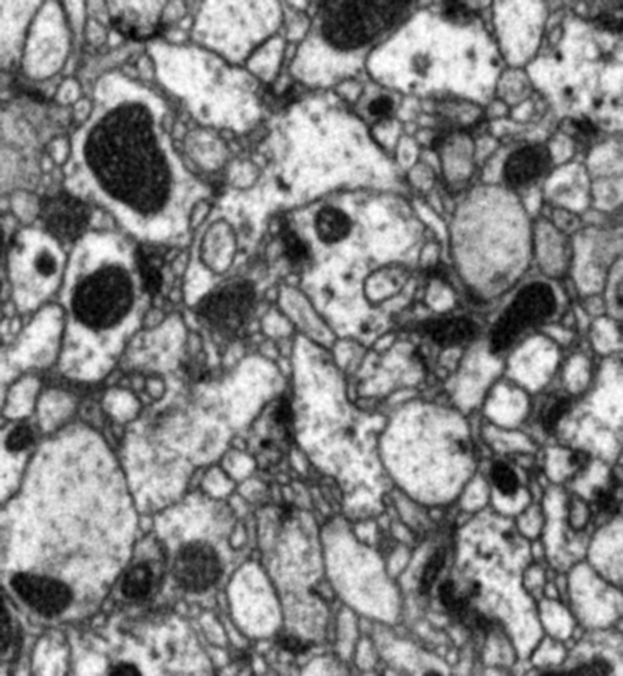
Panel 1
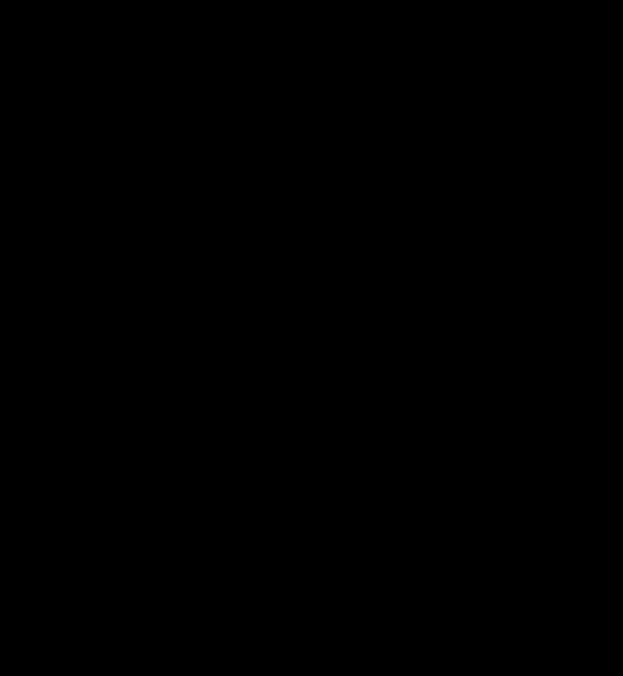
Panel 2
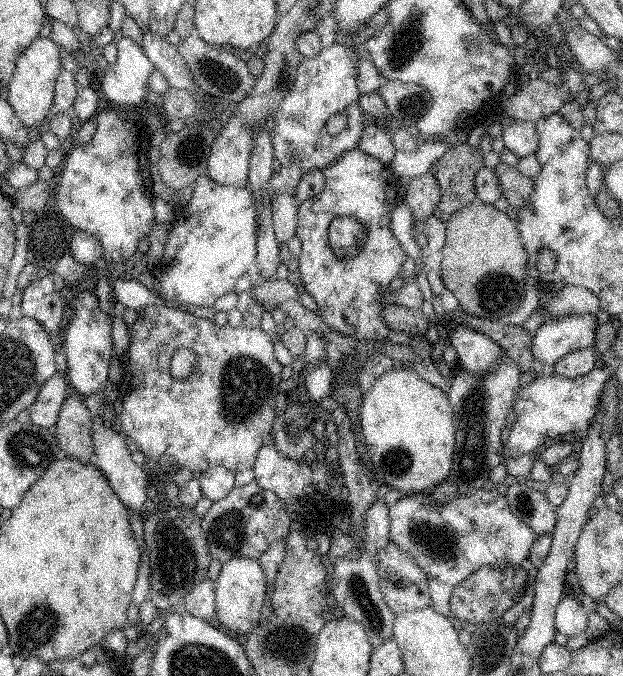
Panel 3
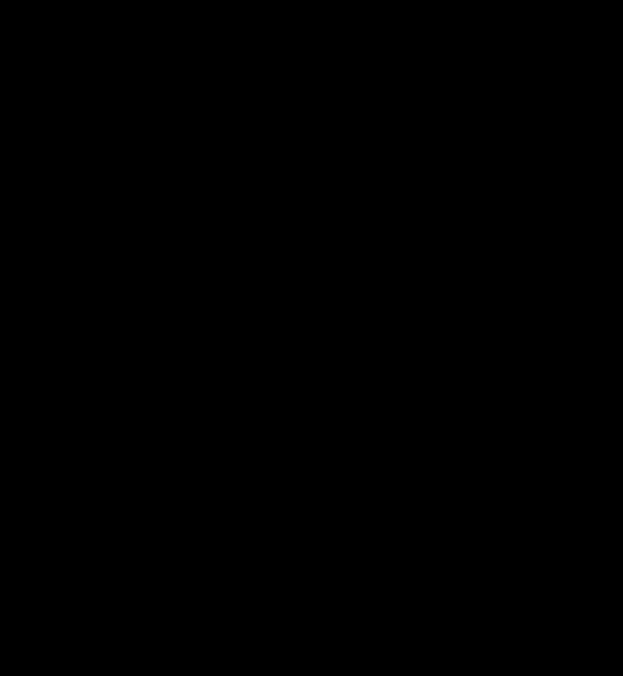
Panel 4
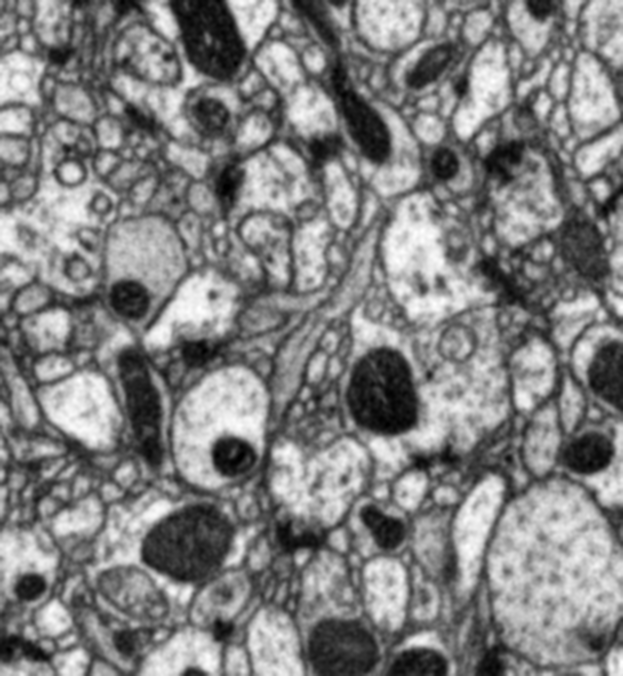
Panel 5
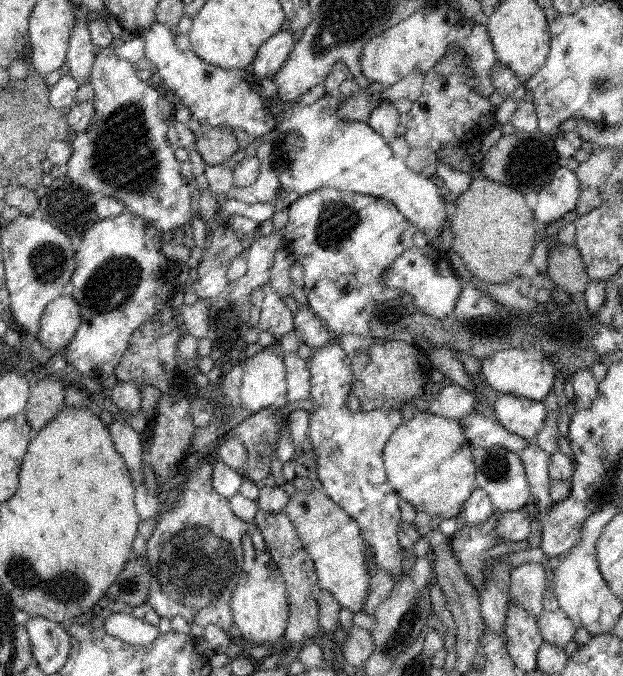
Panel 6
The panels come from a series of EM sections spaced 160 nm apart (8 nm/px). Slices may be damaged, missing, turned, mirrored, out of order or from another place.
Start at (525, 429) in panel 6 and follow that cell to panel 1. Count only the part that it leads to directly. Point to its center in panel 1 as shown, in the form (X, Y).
(505, 406)

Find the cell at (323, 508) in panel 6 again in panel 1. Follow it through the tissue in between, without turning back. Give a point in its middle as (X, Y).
(355, 571)

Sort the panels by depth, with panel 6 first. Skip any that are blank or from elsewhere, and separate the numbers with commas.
6, 1, 3, 5

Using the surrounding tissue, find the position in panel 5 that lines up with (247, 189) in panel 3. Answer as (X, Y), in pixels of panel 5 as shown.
(375, 189)

